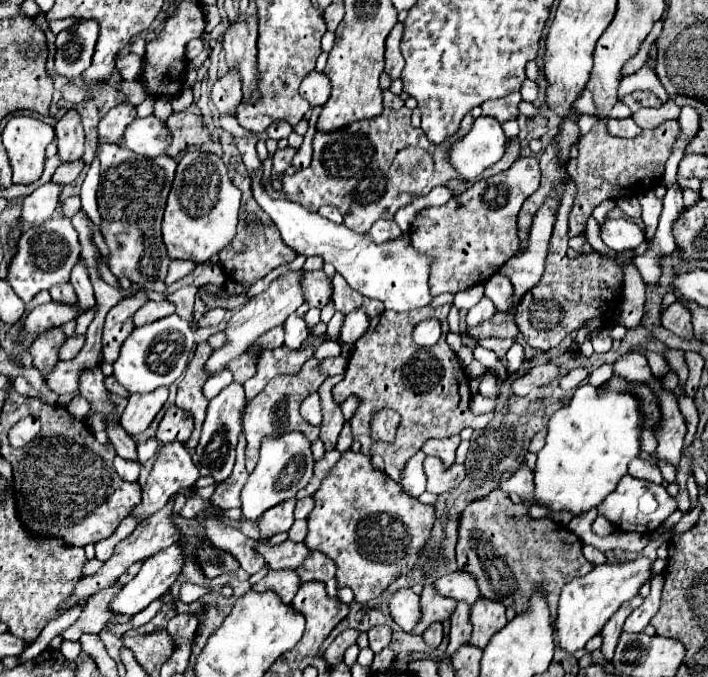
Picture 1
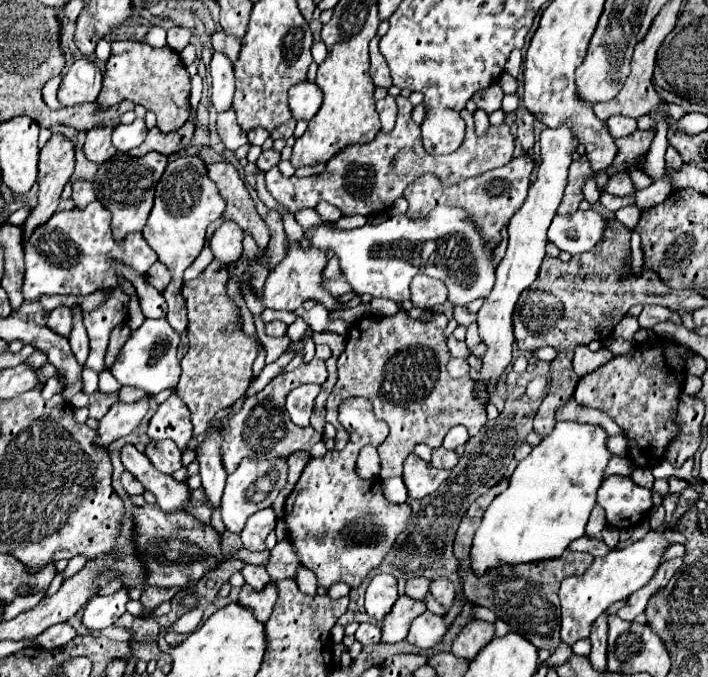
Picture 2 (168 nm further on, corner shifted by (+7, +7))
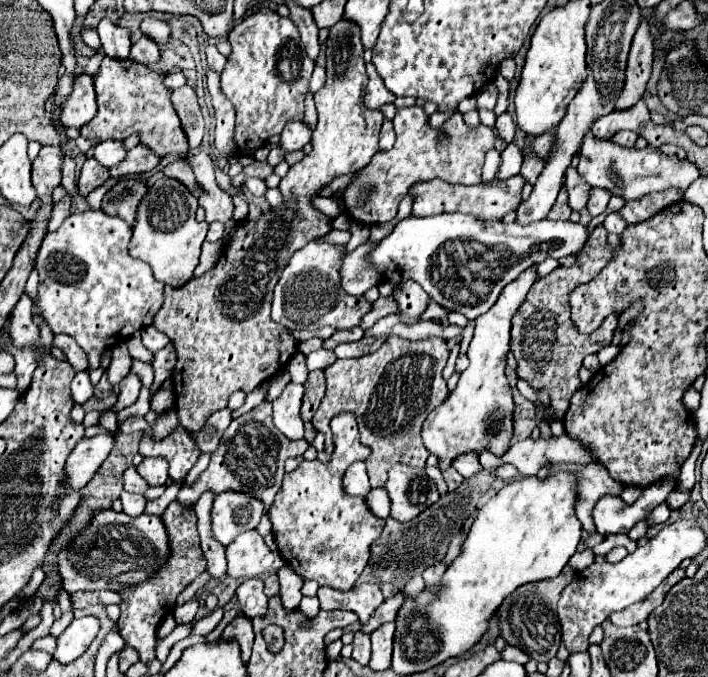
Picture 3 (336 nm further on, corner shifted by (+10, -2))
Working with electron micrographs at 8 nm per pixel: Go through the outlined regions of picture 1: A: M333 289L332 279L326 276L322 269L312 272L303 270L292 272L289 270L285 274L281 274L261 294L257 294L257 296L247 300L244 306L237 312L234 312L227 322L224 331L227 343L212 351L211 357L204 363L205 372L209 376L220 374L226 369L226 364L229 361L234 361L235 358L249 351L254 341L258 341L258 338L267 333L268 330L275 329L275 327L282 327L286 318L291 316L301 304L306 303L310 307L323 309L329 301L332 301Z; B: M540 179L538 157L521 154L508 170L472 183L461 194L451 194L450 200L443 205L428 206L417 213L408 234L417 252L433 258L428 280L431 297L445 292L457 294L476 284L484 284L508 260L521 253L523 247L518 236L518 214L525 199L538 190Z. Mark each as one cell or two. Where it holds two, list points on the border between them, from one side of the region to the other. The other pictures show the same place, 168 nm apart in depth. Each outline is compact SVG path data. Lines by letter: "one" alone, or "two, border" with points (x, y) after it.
A: two, border (304, 271), (301, 284), (302, 296), (305, 302)
B: one

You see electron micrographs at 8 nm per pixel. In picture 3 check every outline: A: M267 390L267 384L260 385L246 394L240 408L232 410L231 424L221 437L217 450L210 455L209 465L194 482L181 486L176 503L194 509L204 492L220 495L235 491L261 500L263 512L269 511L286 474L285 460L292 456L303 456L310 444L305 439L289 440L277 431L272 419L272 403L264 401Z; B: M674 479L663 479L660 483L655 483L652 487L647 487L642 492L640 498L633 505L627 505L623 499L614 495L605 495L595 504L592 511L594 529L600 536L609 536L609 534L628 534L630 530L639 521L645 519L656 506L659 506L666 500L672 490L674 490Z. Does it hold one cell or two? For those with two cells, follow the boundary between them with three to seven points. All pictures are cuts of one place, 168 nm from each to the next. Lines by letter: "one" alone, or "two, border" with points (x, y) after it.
A: two, border (264, 401), (248, 411), (232, 419)
B: one

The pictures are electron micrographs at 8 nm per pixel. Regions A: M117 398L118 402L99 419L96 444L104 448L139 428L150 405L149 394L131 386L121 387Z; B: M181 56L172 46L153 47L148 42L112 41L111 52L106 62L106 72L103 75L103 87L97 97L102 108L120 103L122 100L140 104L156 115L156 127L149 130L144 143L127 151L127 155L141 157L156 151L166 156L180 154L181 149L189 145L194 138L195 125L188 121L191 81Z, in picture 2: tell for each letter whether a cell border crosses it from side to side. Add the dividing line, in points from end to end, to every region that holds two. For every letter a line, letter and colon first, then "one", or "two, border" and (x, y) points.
A: two, border (148, 396), (142, 396), (131, 402), (118, 400)
B: two, border (187, 120), (181, 126), (166, 132), (156, 126)

